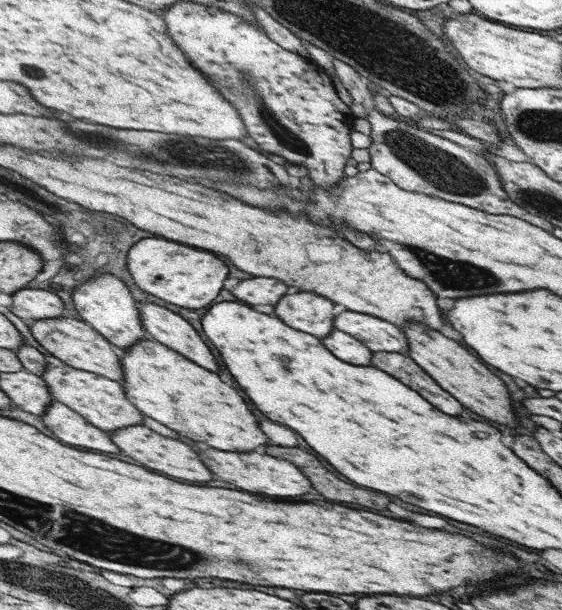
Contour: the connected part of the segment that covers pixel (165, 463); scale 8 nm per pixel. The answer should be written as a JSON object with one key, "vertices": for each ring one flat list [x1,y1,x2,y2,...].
{"vertices":[[130,426,130,428,122,428,120,432,112,434,112,442,130,458,134,458,136,462,144,464,146,468,152,468,156,472,162,472,166,476,174,476,180,480,190,480,190,482,208,482,212,480,212,474,208,468,204,468,204,464,198,460,198,454,188,446,182,444,178,440,170,440,164,438,156,432,152,432,146,426]]}

